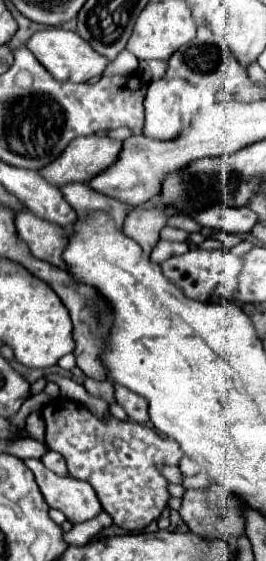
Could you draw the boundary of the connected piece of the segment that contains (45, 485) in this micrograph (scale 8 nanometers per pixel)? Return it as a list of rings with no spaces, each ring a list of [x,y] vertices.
[[[24,459],[24,463],[36,475],[36,483],[46,503],[54,509],[60,509],[68,521],[82,523],[102,511],[102,505],[90,483],[84,483],[70,475],[56,475],[54,471],[46,469],[40,459]]]

